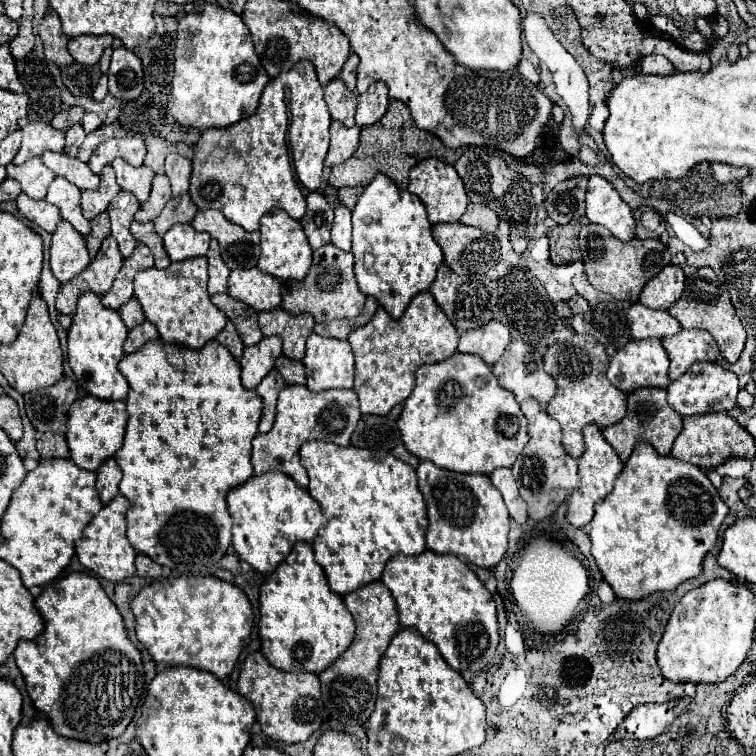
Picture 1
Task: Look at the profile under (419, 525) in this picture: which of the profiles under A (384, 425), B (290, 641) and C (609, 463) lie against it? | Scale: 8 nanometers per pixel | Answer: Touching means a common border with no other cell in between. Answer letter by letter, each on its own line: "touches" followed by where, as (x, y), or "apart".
A: touches (370, 449)
B: touches (323, 572)
C: apart

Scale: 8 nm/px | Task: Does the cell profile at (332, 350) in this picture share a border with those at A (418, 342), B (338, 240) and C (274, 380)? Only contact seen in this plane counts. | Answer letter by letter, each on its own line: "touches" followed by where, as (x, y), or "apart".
A: touches (354, 361)
B: apart
C: apart

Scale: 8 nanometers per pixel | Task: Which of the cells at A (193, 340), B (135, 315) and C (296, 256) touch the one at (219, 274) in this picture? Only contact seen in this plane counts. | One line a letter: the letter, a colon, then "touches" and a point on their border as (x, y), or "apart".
A: touches (208, 275)
B: apart
C: apart

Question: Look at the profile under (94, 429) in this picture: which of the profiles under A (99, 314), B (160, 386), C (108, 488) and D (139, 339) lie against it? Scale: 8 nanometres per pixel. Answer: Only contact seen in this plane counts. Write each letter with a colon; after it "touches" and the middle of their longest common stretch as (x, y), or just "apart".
A: touches (105, 399)
B: touches (125, 428)
C: touches (103, 462)
D: apart

